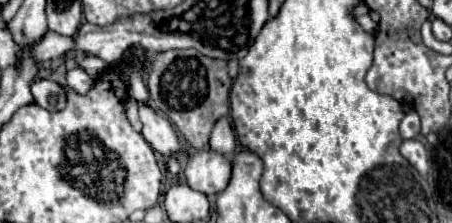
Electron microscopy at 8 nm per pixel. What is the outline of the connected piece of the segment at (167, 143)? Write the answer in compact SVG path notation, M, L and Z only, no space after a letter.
M139 107L139 117L143 121L143 137L155 151L159 151L165 157L181 155L181 143L169 119L165 119L149 107Z

